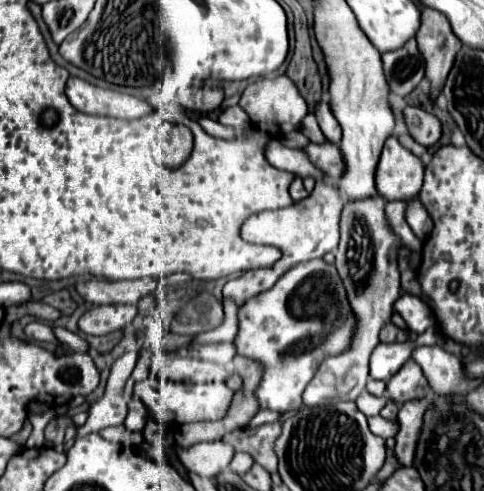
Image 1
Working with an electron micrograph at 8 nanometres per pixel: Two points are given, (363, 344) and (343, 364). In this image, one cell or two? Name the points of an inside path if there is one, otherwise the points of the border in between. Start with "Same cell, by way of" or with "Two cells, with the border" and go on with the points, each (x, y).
Same cell, by way of (354, 354)

